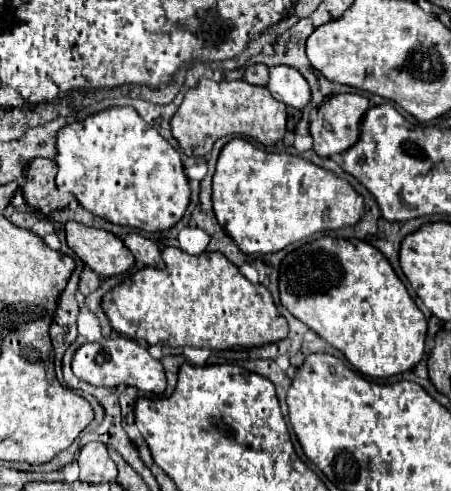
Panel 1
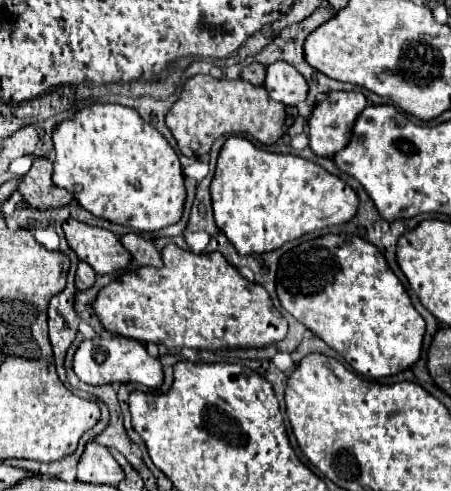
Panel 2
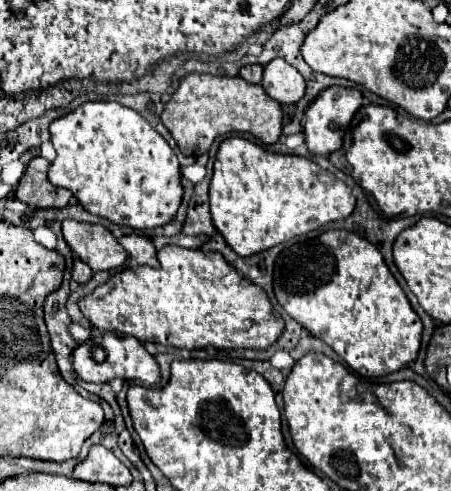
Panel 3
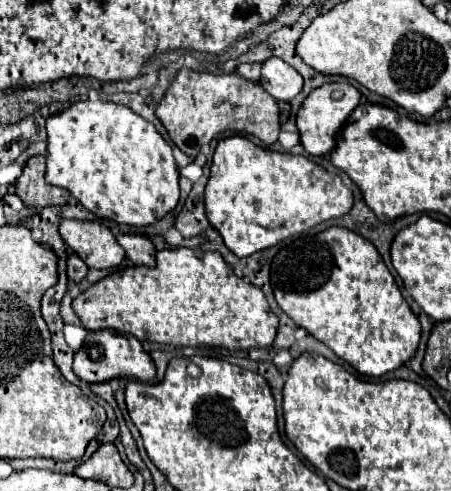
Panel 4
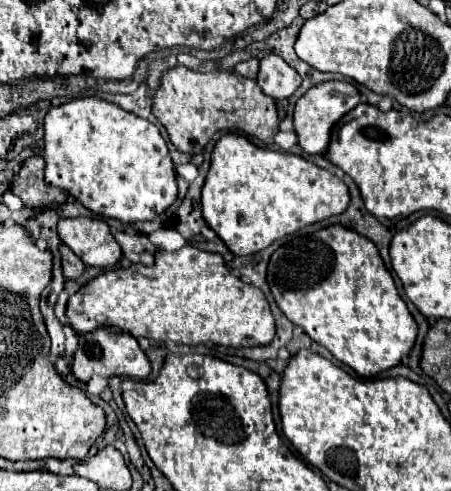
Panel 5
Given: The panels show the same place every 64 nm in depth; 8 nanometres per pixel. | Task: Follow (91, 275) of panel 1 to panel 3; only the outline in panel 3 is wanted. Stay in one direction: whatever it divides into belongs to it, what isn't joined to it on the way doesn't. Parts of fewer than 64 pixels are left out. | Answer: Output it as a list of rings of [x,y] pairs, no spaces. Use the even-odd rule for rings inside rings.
[[[80,258],[74,260],[74,270],[72,270],[72,278],[78,284],[86,284],[92,278],[92,268],[88,264],[84,264]]]

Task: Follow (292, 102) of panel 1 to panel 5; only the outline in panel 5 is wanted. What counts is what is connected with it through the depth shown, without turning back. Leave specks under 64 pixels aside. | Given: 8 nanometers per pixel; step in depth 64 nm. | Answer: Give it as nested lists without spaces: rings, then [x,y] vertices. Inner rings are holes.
[[[268,54],[260,60],[260,72],[256,82],[260,84],[264,94],[282,100],[282,98],[290,98],[298,90],[302,78],[292,66],[288,66],[276,54]]]

